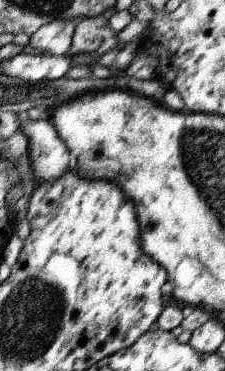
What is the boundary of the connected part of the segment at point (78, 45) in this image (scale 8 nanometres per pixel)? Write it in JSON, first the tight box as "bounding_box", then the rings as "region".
{"bounding_box":[69,16,118,56],"region":[[[88,16],[74,29],[69,54],[92,52],[102,56],[118,46],[117,34],[110,28],[109,20],[100,16]]]}

